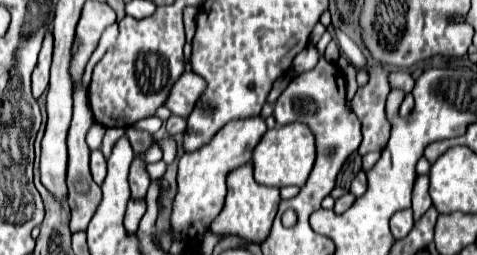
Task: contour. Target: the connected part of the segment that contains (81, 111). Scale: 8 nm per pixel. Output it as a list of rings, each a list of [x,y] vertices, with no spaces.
[[[78,84],[76,92],[74,92],[74,116],[72,116],[72,124],[68,130],[68,170],[66,170],[66,186],[68,186],[68,204],[72,210],[72,218],[70,218],[70,232],[78,232],[78,230],[86,230],[90,218],[94,216],[94,210],[102,198],[100,186],[92,180],[90,174],[90,148],[86,144],[86,132],[92,126],[94,118],[92,118],[92,110],[88,104],[88,92],[82,88],[82,84]]]

